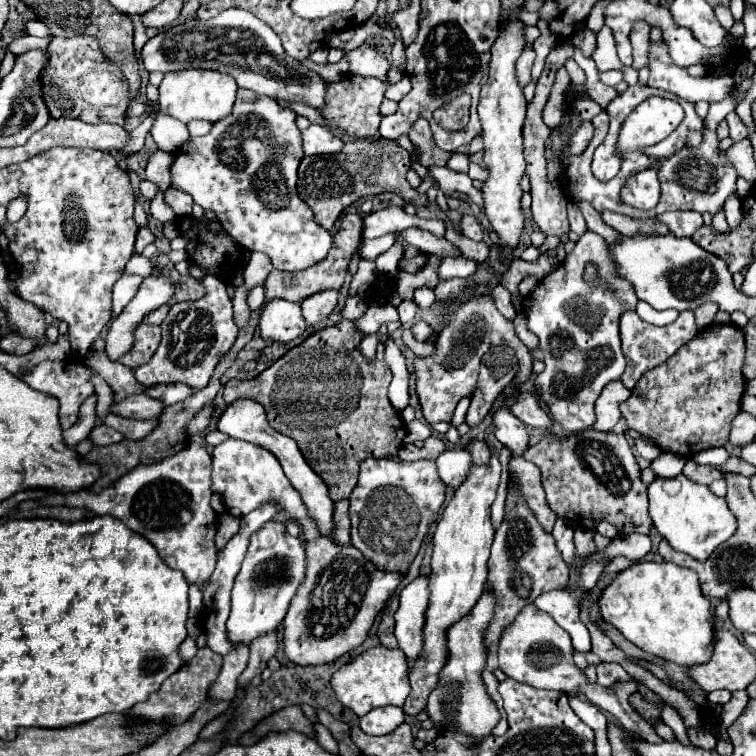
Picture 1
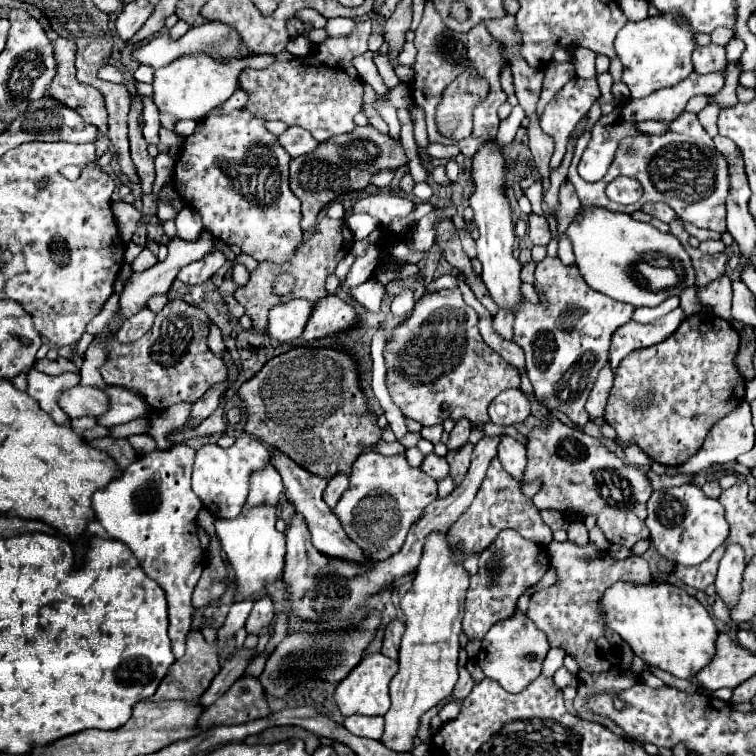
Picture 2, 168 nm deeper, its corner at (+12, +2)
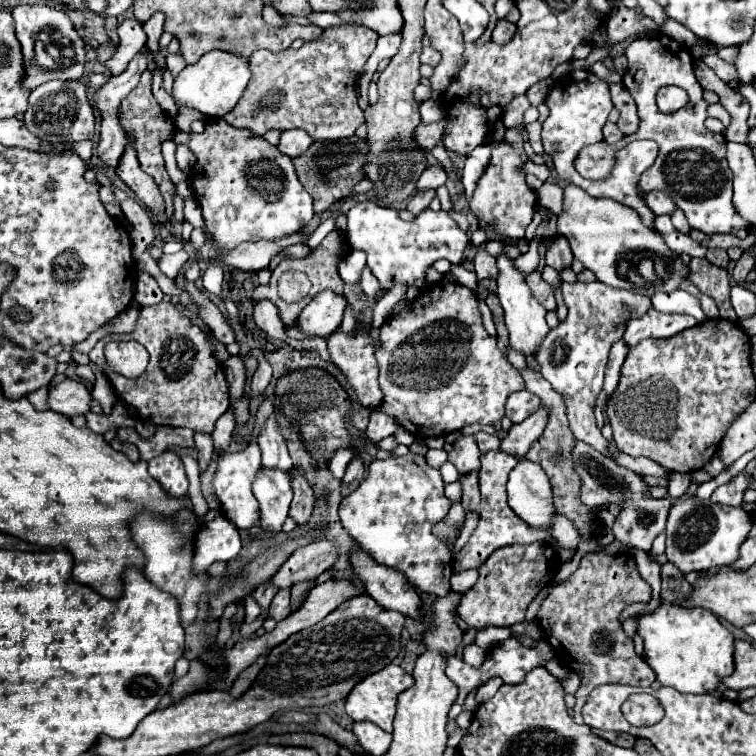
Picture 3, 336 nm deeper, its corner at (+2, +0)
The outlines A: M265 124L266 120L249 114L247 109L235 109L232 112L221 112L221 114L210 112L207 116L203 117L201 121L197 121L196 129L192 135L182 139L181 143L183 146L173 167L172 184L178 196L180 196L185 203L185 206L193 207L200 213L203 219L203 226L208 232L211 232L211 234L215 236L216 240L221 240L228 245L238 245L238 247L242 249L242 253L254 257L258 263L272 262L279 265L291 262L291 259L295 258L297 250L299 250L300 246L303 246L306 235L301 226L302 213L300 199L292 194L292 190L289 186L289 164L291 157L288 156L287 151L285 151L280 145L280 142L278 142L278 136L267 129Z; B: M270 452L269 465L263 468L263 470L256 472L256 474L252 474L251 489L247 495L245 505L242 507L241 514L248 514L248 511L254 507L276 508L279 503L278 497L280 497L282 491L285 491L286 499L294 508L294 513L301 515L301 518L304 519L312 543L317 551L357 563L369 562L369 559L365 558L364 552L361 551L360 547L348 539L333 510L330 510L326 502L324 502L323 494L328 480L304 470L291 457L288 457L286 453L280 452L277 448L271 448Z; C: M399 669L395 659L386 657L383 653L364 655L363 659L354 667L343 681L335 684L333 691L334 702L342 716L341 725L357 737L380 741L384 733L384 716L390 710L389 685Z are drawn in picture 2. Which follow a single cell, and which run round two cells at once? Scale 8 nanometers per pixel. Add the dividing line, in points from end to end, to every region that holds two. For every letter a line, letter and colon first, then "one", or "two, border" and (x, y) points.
A: one
B: two, border (270, 462), (279, 475), (284, 490)
C: two, border (382, 716), (380, 714), (354, 713), (345, 718)

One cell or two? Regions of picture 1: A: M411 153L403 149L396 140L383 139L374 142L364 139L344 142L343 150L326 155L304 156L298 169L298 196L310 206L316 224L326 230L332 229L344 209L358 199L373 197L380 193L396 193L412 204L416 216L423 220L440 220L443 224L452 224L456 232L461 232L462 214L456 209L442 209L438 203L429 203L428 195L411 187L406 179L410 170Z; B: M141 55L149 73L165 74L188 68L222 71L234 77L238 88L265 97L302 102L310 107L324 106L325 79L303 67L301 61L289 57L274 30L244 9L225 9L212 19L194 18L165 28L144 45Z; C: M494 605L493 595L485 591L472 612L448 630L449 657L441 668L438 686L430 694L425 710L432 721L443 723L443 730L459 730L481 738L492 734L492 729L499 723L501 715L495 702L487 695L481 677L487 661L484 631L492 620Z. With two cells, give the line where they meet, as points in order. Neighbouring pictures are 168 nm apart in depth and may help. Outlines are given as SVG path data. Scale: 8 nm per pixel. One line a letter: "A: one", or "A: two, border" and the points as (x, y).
A: one
B: one
C: one

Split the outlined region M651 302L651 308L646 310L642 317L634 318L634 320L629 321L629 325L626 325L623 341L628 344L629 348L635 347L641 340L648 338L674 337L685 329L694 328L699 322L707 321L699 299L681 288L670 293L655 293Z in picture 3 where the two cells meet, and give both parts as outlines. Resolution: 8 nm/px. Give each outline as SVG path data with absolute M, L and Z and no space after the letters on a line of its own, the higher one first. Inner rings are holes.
M681 288L670 293L658 292L651 298L652 306L660 312L668 314L688 314L698 322L706 322L700 301L695 295Z
M651 306L642 317L634 318L626 325L623 341L629 348L635 347L641 340L648 338L674 337L685 329L694 328L699 322L688 314L668 314Z

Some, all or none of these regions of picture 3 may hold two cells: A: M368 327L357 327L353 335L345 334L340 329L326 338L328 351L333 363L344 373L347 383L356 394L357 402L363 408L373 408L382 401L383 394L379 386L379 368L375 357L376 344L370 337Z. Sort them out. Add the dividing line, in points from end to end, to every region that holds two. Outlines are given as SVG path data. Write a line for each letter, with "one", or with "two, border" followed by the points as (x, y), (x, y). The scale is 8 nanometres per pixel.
A: one

